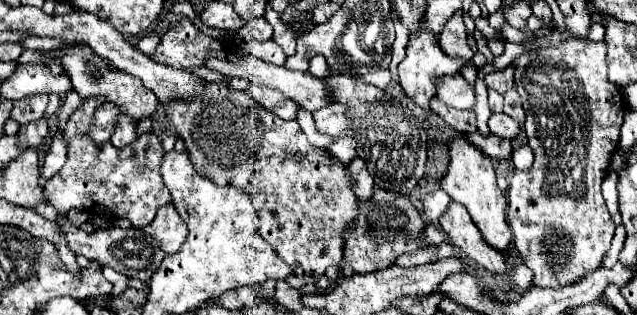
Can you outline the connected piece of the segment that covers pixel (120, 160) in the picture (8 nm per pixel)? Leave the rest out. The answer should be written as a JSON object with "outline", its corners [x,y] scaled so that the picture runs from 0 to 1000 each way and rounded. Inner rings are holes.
{"outline":[[[226,422],[201,473],[182,473],[173,448],[151,460],[138,429],[119,435],[119,448],[107,460],[104,524],[72,575],[69,619],[88,663],[129,663],[154,683],[170,676],[176,689],[198,689],[210,721],[226,721],[242,695],[248,657],[267,638],[267,613],[248,549],[254,492],[254,448],[242,422]]]}

